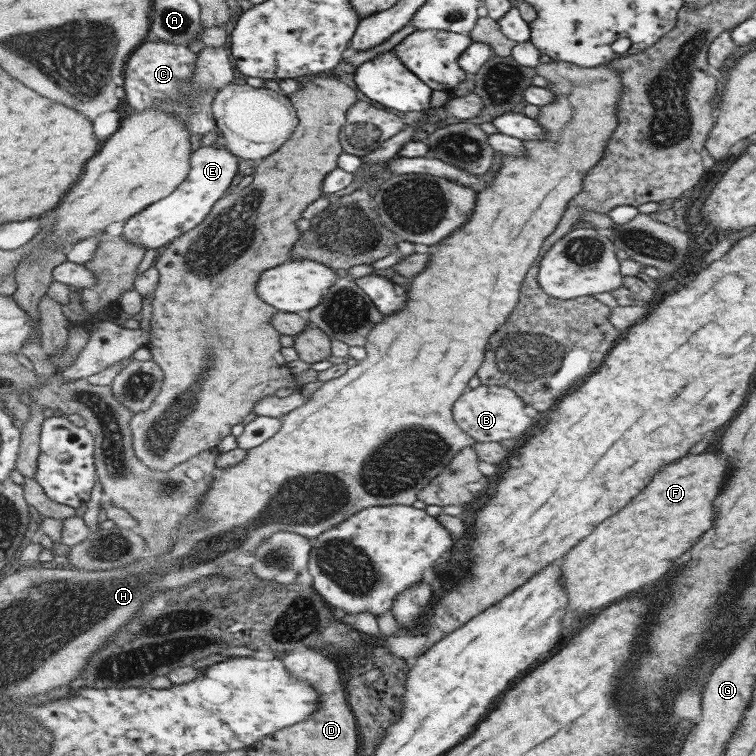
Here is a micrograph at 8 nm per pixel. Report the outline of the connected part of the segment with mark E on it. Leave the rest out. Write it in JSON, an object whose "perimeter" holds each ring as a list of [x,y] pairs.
{"perimeter":[[[224,139],[218,141],[224,147],[209,145],[199,147],[192,153],[192,170],[183,184],[171,195],[151,204],[138,215],[132,216],[123,226],[123,235],[134,243],[145,245],[146,250],[154,248],[158,252],[167,248],[176,238],[198,227],[212,213],[215,202],[224,198],[231,188],[233,178],[239,174],[239,158],[228,147]]]}

